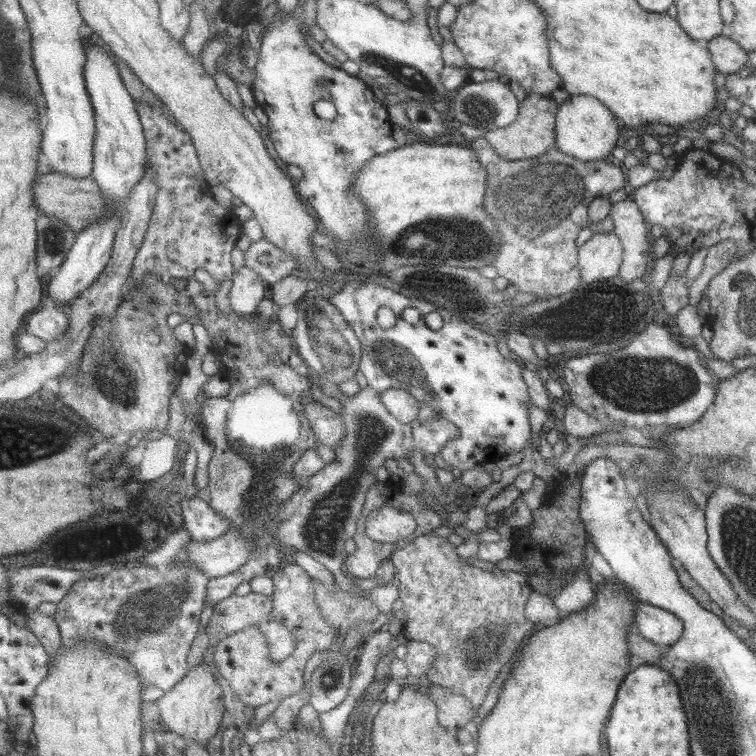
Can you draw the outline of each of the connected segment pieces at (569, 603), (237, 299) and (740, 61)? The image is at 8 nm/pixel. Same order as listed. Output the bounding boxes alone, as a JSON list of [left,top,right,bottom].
[[553,560,595,619],[229,265,269,315],[703,32,747,75]]

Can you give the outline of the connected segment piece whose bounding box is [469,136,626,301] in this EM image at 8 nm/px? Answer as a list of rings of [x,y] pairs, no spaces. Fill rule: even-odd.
[[[483,136],[469,143],[471,150],[477,155],[477,162],[488,172],[481,205],[493,219],[497,230],[501,230],[501,250],[489,266],[495,268],[498,276],[506,278],[517,292],[535,294],[535,301],[575,289],[582,281],[577,266],[578,247],[575,245],[575,238],[581,228],[590,224],[589,217],[585,216],[589,202],[626,187],[625,171],[605,160],[581,162],[577,158],[561,154],[556,147],[549,148],[545,154],[535,158],[509,161],[500,158]]]

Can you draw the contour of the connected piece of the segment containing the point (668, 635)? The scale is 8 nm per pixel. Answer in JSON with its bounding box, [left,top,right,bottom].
[633,602,683,653]

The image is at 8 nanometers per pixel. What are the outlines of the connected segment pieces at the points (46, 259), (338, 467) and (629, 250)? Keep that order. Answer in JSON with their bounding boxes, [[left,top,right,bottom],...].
[[38,213,76,280],[266,386,416,598],[610,198,651,283]]

